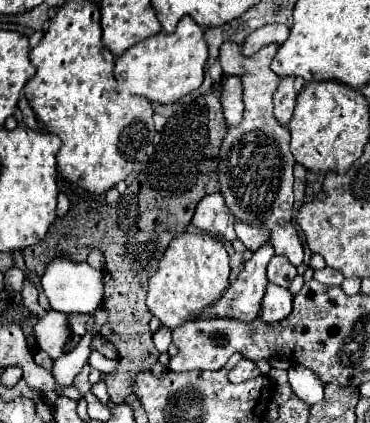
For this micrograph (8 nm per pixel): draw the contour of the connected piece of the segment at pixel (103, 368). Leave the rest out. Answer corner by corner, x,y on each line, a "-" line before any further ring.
94,350
92,354
90,354
90,364
92,364
92,368
96,368
96,370
106,378
106,376
112,374
112,370
118,366
118,360
110,360
110,358
102,356
98,350

